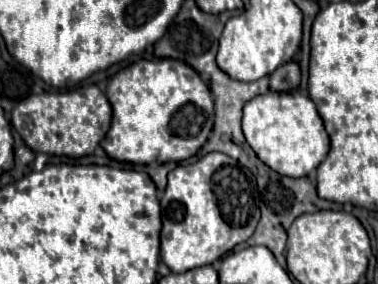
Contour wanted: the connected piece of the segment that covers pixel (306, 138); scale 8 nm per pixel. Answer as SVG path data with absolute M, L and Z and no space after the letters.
M267 92L243 108L243 134L253 152L281 176L301 178L315 170L329 152L329 136L309 96L299 92Z

